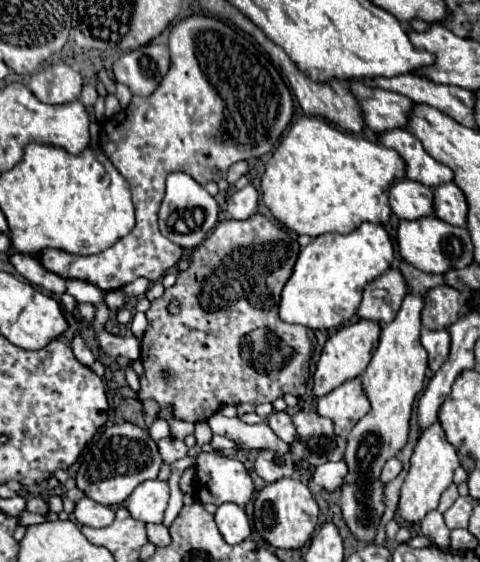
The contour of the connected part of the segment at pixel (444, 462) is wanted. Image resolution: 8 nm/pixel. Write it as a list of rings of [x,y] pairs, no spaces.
[[[439,422],[431,424],[419,438],[413,456],[411,456],[411,468],[403,480],[401,488],[401,500],[399,500],[399,512],[401,518],[409,524],[417,524],[425,518],[427,512],[435,510],[439,504],[441,494],[451,486],[453,472],[459,466],[459,454],[457,450],[447,442],[445,432]]]

